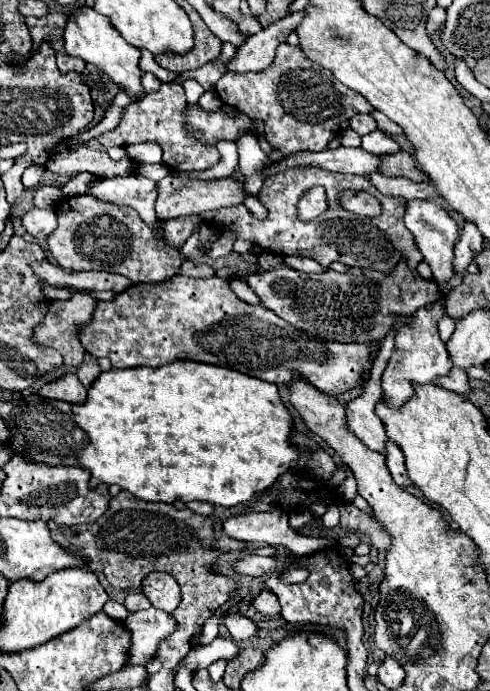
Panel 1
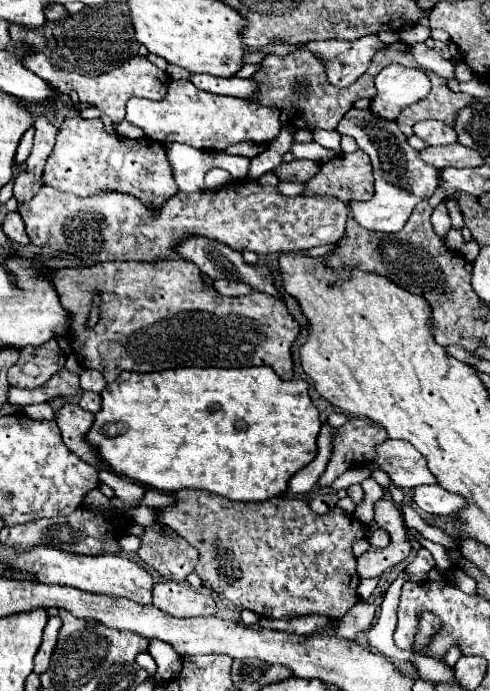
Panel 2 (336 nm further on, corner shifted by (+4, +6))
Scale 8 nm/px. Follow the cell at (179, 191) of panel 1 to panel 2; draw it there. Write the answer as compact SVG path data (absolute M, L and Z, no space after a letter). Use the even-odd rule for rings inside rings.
M294 159L292 163L280 163L274 169L274 175L280 181L292 181L292 183L304 183L312 179L318 173L318 163L308 159Z

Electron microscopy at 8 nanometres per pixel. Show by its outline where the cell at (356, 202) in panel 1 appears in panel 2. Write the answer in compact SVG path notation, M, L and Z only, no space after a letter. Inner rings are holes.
M232 181L230 185L218 189L218 191L198 191L192 195L186 195L178 191L174 197L170 197L162 207L150 209L144 205L144 201L136 199L128 193L96 193L92 197L80 197L74 193L64 193L54 187L42 187L32 201L18 207L18 213L24 219L26 233L30 237L30 243L36 247L50 247L60 253L70 253L80 257L86 265L104 263L104 261L146 261L156 263L162 259L168 259L174 251L174 247L180 245L180 241L188 237L208 237L212 241L224 243L232 247L234 251L252 251L258 255L268 253L288 253L288 251L302 251L316 245L328 245L336 243L344 235L346 219L348 219L348 207L336 199L336 197L324 197L324 195L296 195L296 197L282 197L276 187L262 187L256 181Z

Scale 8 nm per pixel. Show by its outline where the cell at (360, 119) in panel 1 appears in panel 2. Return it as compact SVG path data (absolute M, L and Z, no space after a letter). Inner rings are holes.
M390 65L376 75L378 95L370 105L376 117L396 121L398 113L430 93L430 79L420 69Z

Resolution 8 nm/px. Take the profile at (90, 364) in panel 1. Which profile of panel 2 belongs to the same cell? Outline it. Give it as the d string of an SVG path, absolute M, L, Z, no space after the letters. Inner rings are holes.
M82 391L80 407L86 409L86 411L90 411L90 413L96 413L100 409L100 395L94 393L94 391Z

